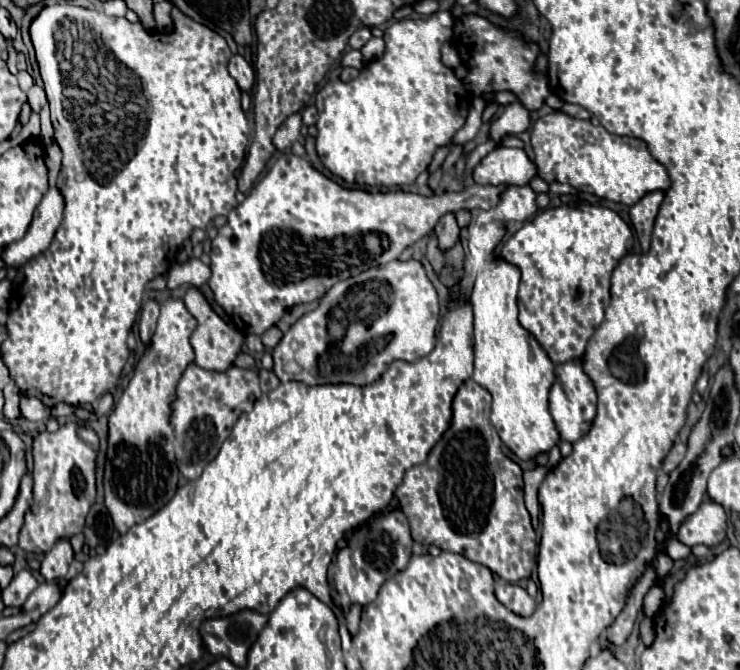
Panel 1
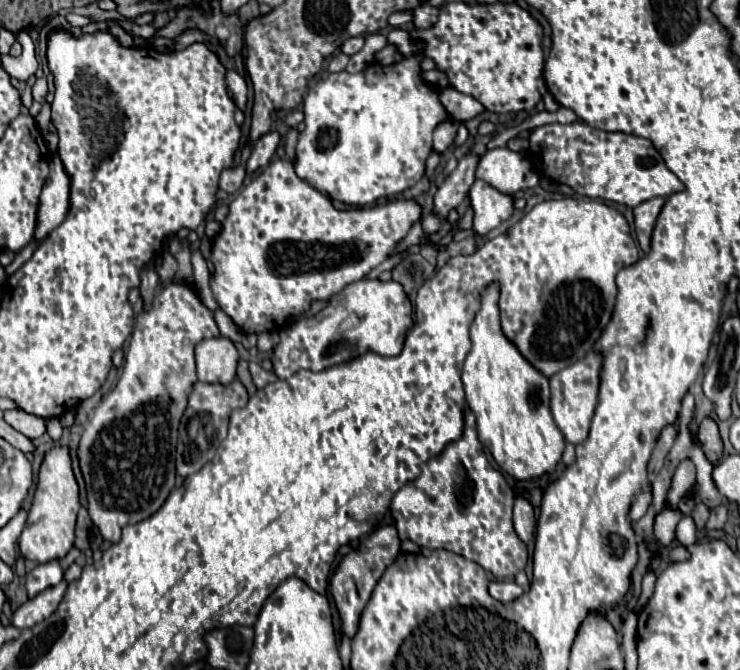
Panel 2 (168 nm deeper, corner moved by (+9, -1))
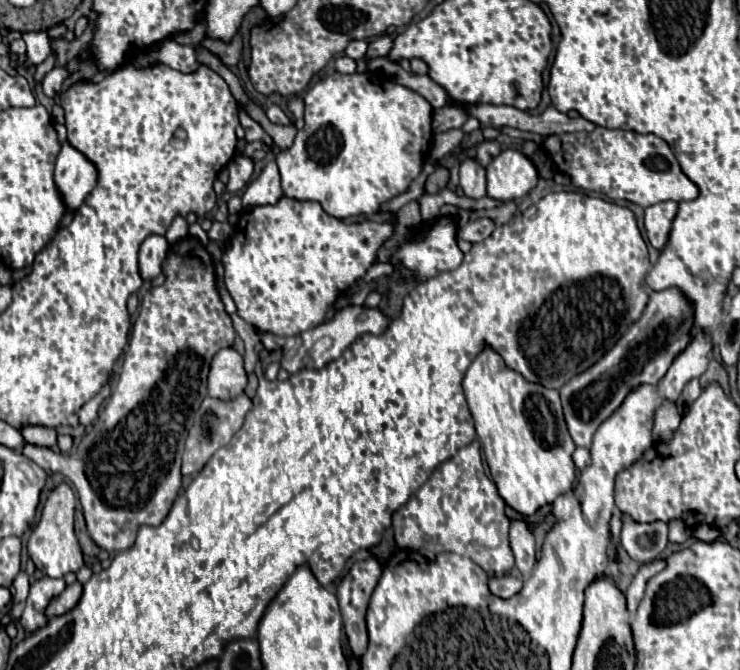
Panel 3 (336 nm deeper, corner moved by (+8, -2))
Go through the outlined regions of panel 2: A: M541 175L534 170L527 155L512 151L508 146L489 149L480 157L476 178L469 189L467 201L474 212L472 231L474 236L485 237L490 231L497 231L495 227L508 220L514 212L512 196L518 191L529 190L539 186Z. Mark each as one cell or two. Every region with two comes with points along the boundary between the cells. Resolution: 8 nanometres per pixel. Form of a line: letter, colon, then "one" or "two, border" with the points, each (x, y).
A: two, border (476, 178), (481, 178), (498, 191), (511, 196)

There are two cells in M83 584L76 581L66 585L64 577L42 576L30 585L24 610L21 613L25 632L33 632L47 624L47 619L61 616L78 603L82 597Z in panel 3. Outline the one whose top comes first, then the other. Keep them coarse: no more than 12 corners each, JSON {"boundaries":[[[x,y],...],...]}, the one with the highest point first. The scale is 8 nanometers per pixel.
{"boundaries":[[[64,577],[30,585],[19,617],[26,633],[47,624],[45,608],[62,593]],[[83,584],[66,586],[45,608],[47,619],[72,610],[82,597]]]}

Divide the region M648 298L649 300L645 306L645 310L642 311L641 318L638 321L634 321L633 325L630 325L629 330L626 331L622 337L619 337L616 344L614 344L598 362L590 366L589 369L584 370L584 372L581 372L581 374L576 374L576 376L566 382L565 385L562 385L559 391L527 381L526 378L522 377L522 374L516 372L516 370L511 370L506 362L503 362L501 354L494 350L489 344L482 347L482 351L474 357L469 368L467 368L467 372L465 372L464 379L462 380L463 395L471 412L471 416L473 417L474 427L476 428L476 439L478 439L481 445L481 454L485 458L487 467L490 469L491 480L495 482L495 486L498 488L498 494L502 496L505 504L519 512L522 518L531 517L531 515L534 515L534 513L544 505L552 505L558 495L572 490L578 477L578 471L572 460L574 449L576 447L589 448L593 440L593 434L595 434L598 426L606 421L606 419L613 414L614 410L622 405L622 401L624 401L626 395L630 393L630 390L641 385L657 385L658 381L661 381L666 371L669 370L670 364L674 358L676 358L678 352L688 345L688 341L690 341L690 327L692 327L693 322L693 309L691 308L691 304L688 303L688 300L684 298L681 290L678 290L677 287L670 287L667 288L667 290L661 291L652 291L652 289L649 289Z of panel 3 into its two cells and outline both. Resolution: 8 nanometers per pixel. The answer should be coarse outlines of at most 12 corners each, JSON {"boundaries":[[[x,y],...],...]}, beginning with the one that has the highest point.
{"boundaries":[[[677,287],[649,289],[641,318],[559,389],[576,447],[630,390],[657,385],[690,341]],[[489,344],[462,386],[505,504],[529,518],[578,477],[559,391]]]}

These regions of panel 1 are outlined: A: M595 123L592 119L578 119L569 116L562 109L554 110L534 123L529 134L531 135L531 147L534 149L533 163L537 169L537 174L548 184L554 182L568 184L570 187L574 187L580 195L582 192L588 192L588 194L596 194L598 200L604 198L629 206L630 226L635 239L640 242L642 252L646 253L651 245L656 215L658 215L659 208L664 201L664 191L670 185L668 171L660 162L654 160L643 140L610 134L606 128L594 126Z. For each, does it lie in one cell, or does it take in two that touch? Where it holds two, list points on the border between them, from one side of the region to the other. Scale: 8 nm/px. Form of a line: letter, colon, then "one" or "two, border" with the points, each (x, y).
A: two, border (663, 191), (660, 189), (648, 191), (629, 207)

